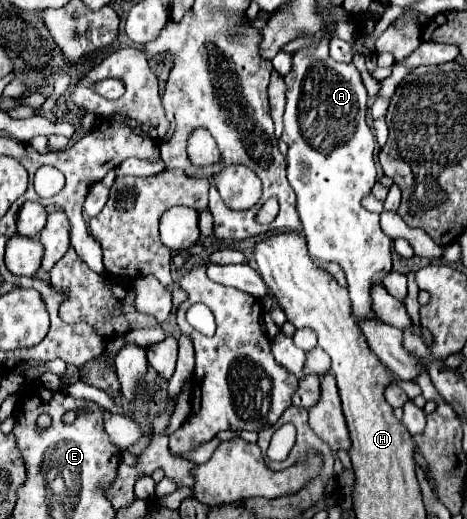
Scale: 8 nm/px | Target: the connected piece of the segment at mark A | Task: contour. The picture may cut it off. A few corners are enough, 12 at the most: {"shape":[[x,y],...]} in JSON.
{"shape":[[325,40],[285,76],[281,140],[309,254],[337,262],[355,316],[393,240],[367,90]]}

